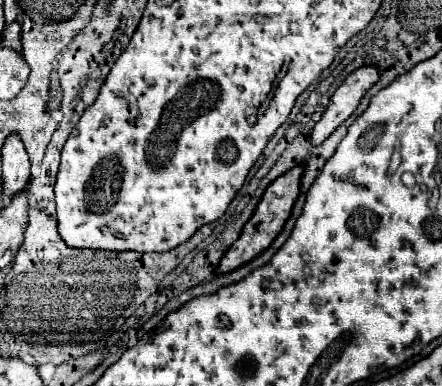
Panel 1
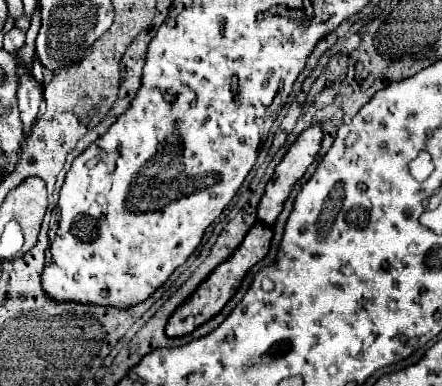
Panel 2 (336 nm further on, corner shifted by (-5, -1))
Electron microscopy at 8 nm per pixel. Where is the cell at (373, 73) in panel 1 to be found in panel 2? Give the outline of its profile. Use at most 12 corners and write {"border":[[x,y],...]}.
{"border":[[323,125],[289,147],[261,197],[257,217],[273,225],[293,185],[317,159]]}

